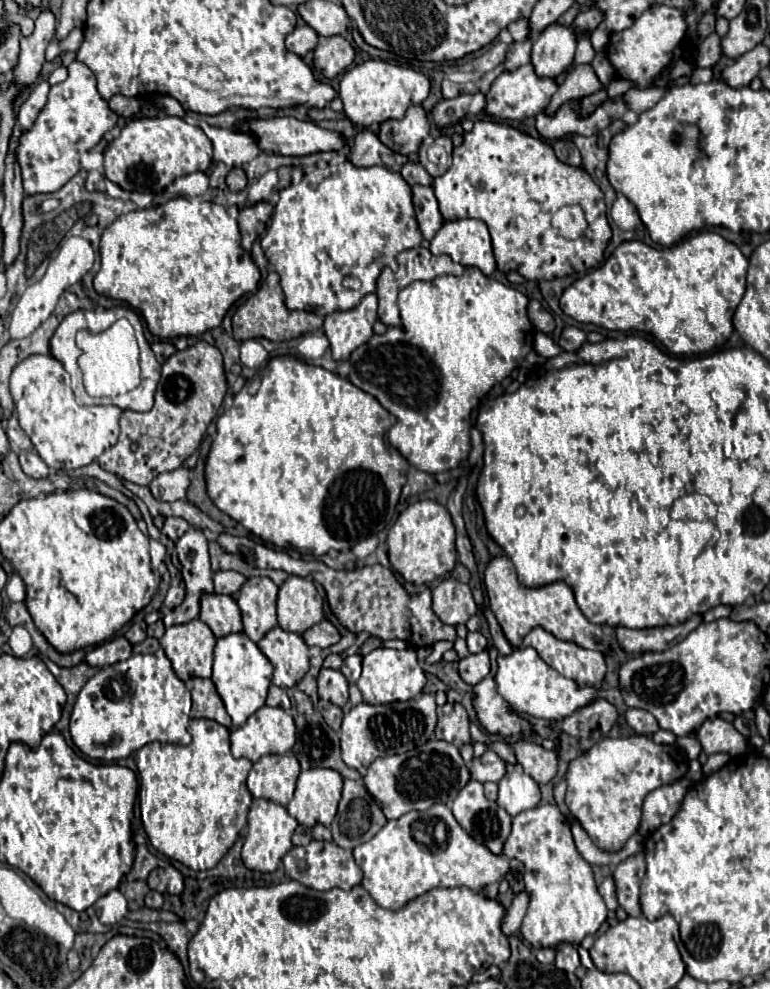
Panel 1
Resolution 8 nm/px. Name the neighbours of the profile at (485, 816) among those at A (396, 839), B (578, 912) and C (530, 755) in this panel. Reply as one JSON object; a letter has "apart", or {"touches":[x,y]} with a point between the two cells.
{"A":{"touches":[471,835]},"B":{"touches":[508,837]},"C":"apart"}

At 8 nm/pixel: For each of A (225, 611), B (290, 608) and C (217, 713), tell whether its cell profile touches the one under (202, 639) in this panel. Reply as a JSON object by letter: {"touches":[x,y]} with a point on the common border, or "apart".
{"A":{"touches":[208,626]},"B":"apart","C":{"touches":[200,677]}}

